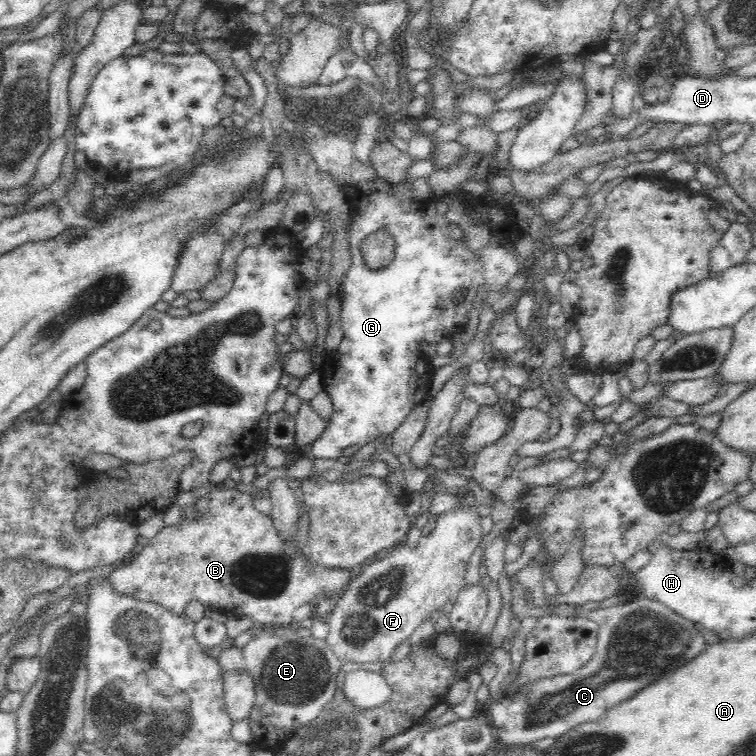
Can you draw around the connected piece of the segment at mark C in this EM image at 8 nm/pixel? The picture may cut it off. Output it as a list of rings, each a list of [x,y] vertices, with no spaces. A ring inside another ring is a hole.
[[[647,597],[624,605],[602,607],[586,612],[586,616],[598,623],[599,635],[596,652],[578,672],[538,680],[530,688],[510,693],[503,699],[490,697],[497,748],[511,749],[543,738],[558,738],[578,724],[594,722],[606,710],[634,696],[662,674],[675,672],[708,646],[702,628]]]

